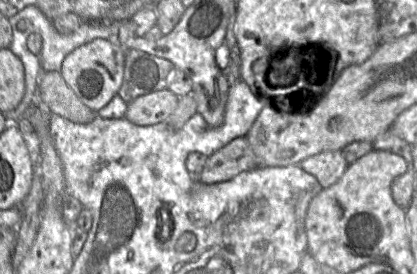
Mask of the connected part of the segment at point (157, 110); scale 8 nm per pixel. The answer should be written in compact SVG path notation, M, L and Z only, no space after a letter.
M168 88L139 96L127 104L125 118L140 126L167 122L178 100L179 97Z

